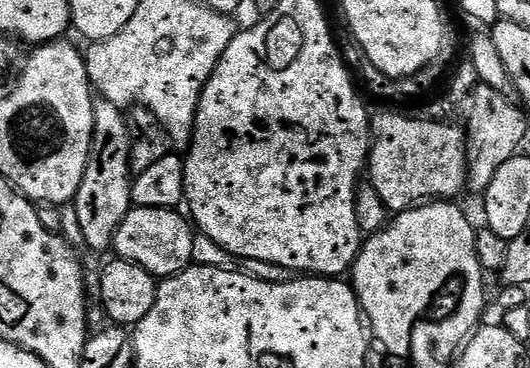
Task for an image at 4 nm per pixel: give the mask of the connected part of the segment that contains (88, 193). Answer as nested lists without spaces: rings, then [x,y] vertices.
[[[101,99],[94,103],[94,138],[90,148],[88,165],[84,167],[84,179],[74,197],[72,208],[78,220],[78,229],[90,249],[109,250],[114,244],[116,227],[124,223],[124,215],[132,208],[130,186],[130,136],[125,112],[110,101]]]

